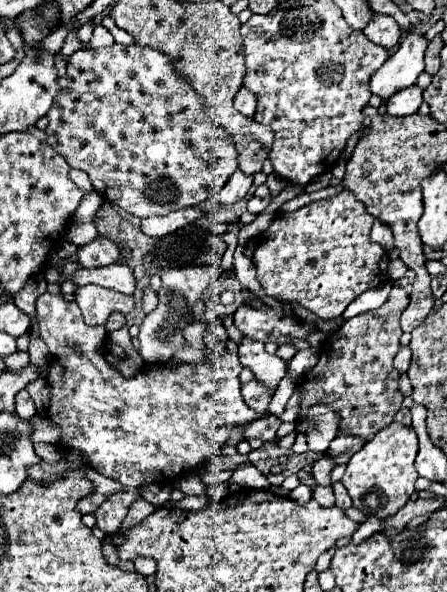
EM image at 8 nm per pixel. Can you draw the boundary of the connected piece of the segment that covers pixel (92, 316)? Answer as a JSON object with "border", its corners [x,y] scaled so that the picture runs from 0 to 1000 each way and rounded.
{"border":[[[183,483],[170,490],[166,500],[183,524],[192,551],[233,551],[246,530],[286,530],[304,517],[300,500],[282,500],[273,493],[228,483]]]}

